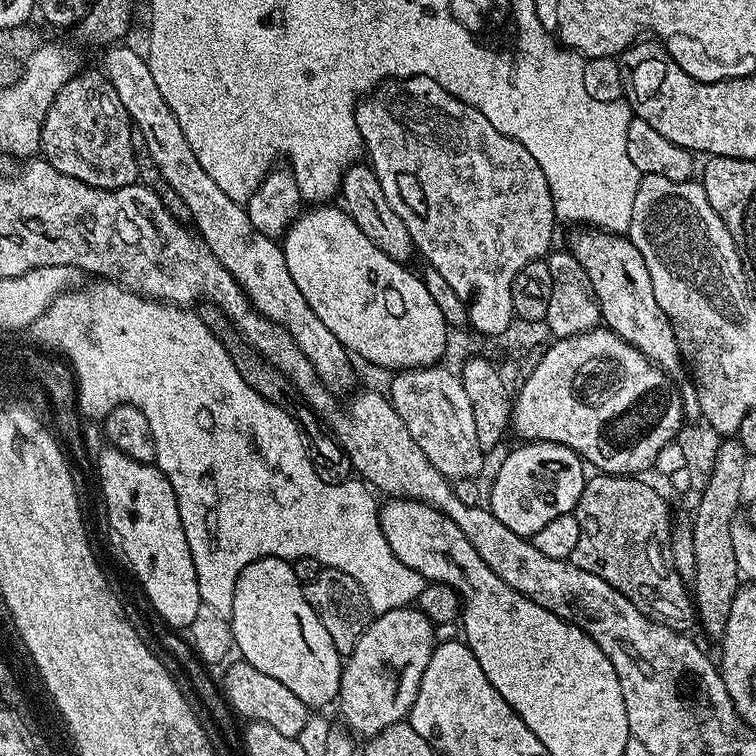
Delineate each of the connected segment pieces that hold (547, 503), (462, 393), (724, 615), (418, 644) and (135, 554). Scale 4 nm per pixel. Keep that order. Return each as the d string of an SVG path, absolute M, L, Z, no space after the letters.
M529 441L518 445L502 462L488 490L488 506L504 526L525 538L551 519L571 515L587 480L585 463L561 443Z
M428 365L422 368L401 369L395 373L394 380L388 389L389 399L395 406L395 412L399 414L410 436L414 438L419 448L430 459L433 466L443 476L455 480L457 478L476 478L481 474L484 466L484 456L486 450L481 446L478 440L478 430L475 429L474 410L471 409L470 398L466 393L465 384L459 375L444 368L445 365Z
M726 438L721 441L692 528L692 556L696 574L692 588L697 619L705 632L716 640L724 635L734 595L742 586L742 577L735 561L732 528L736 523L736 512L742 498L746 462L748 455L738 438Z
M416 606L395 608L373 618L340 669L338 705L348 732L371 738L407 717L438 643L435 631L432 619Z
M104 446L94 456L94 471L100 475L100 492L108 511L108 524L120 539L120 548L134 575L140 579L152 608L172 628L187 630L202 607L194 558L182 530L174 486L155 464L143 464L122 450Z

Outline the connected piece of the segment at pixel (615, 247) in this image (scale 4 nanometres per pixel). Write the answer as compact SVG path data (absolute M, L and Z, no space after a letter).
M580 226L573 232L576 233L572 236L570 251L574 258L578 258L578 262L582 262L582 270L586 270L592 279L596 296L600 300L603 323L661 370L675 374L680 364L682 368L680 347L671 322L658 306L658 298L654 298L654 282L650 282L650 270L646 270L646 262L642 254L638 254L638 246L634 246L627 235L605 232L603 228Z

